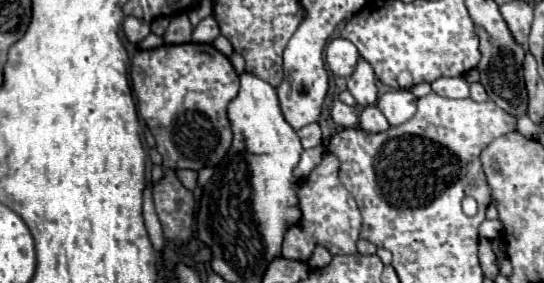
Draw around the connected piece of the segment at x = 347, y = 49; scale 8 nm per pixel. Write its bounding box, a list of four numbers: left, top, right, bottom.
[326,38,358,76]

